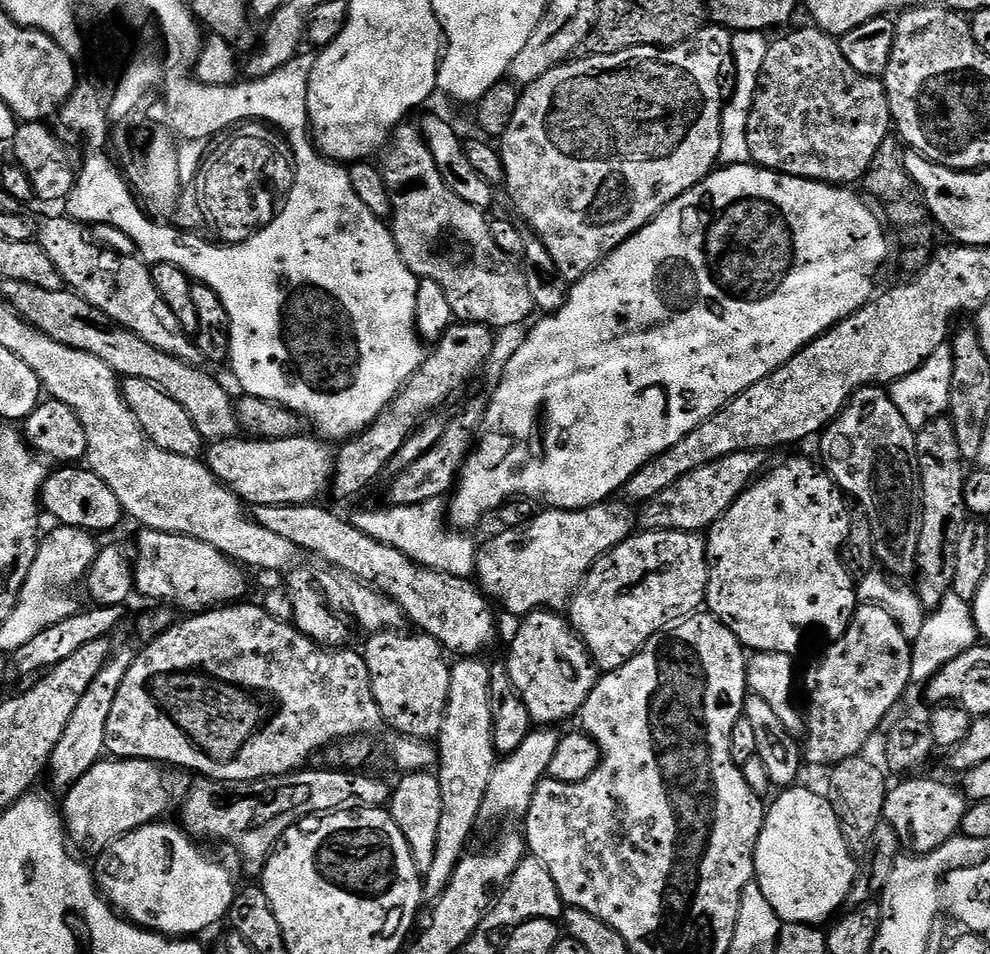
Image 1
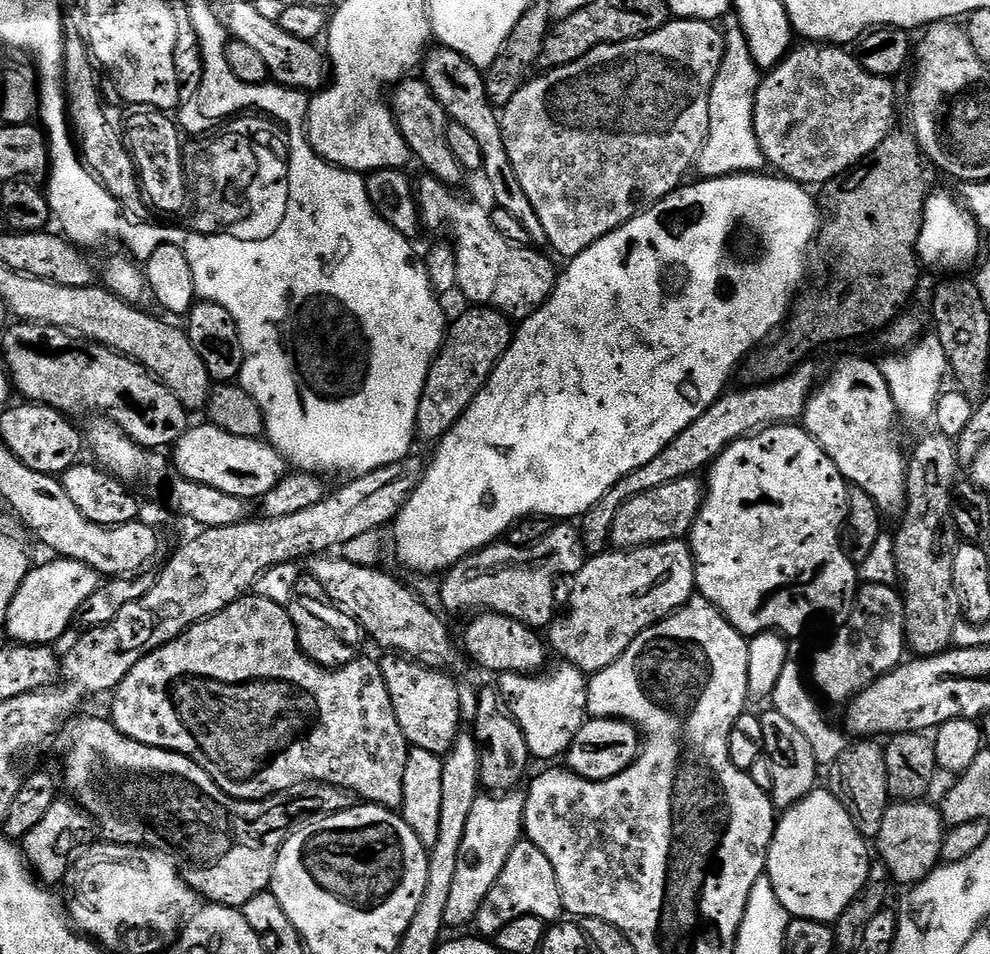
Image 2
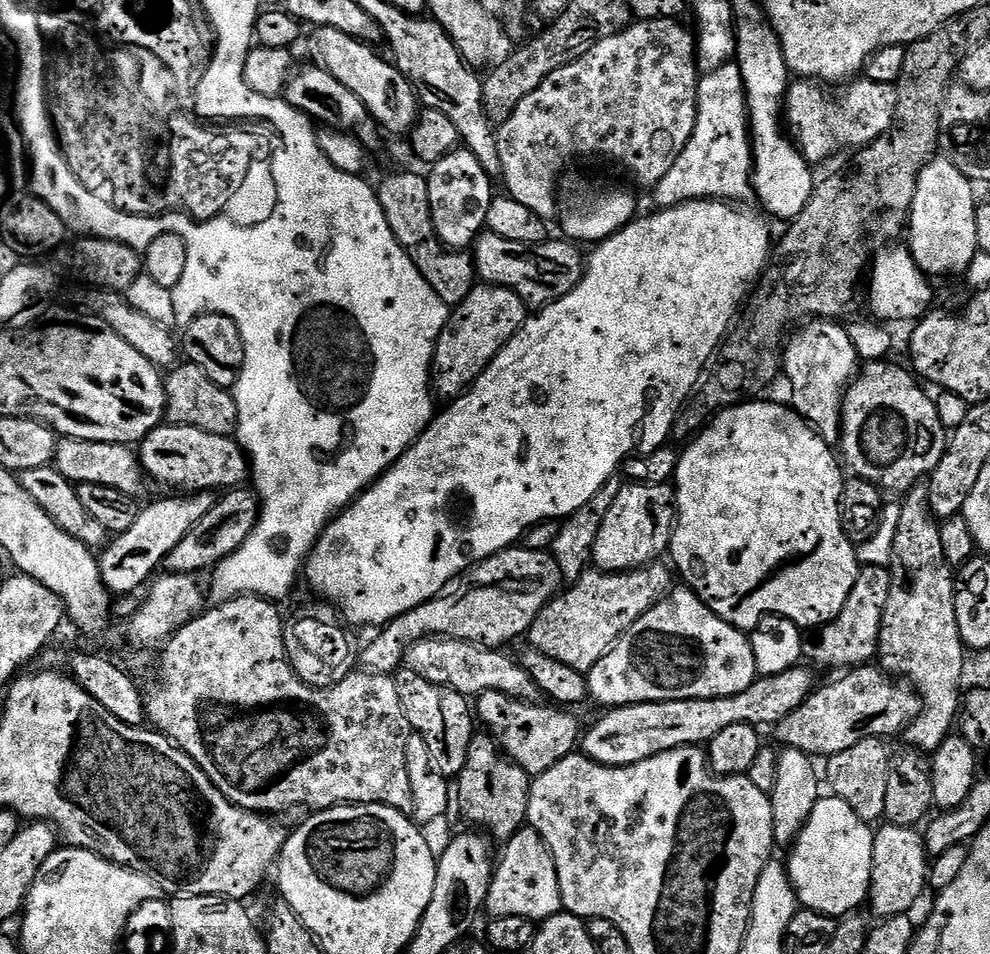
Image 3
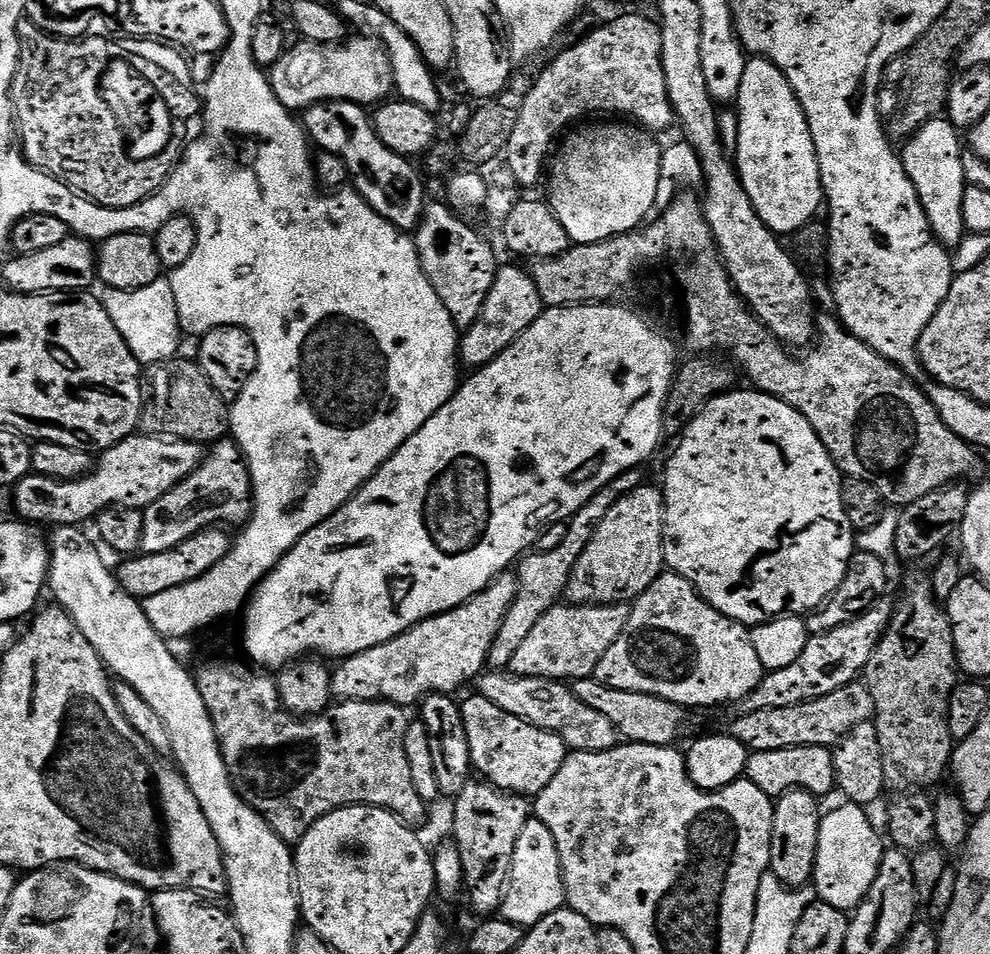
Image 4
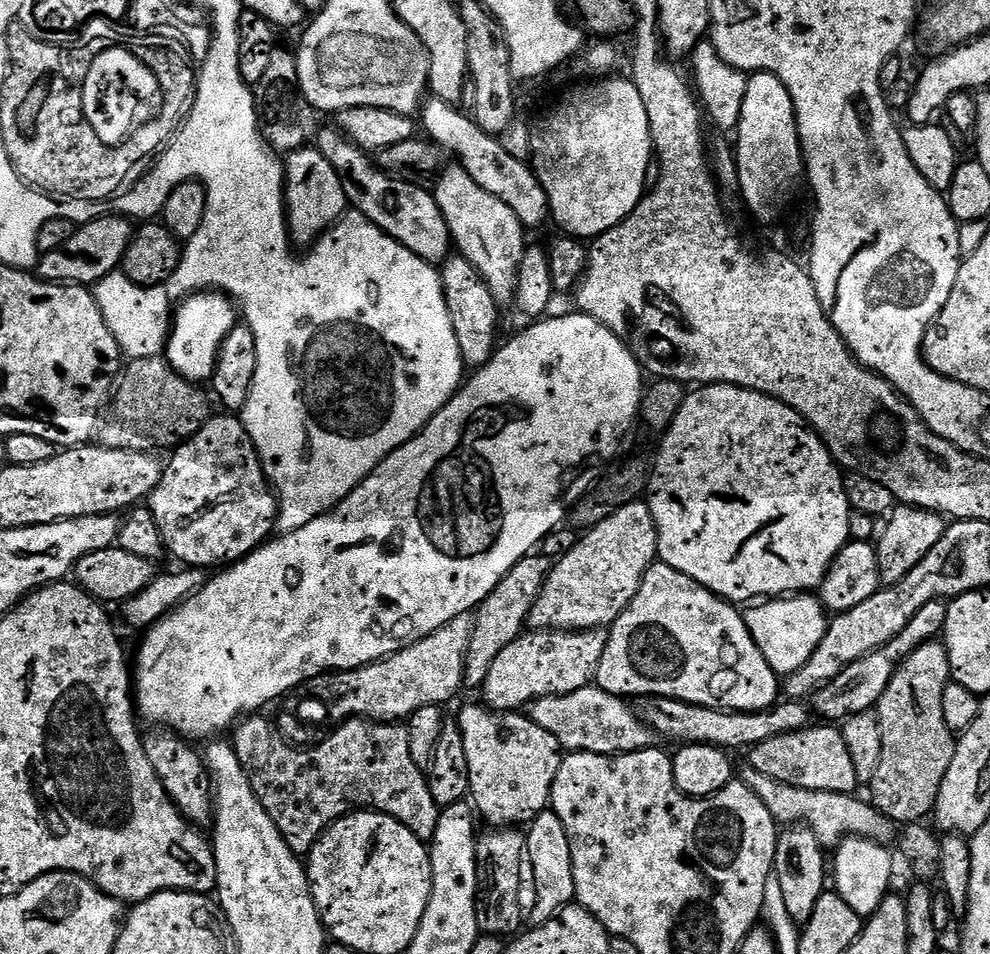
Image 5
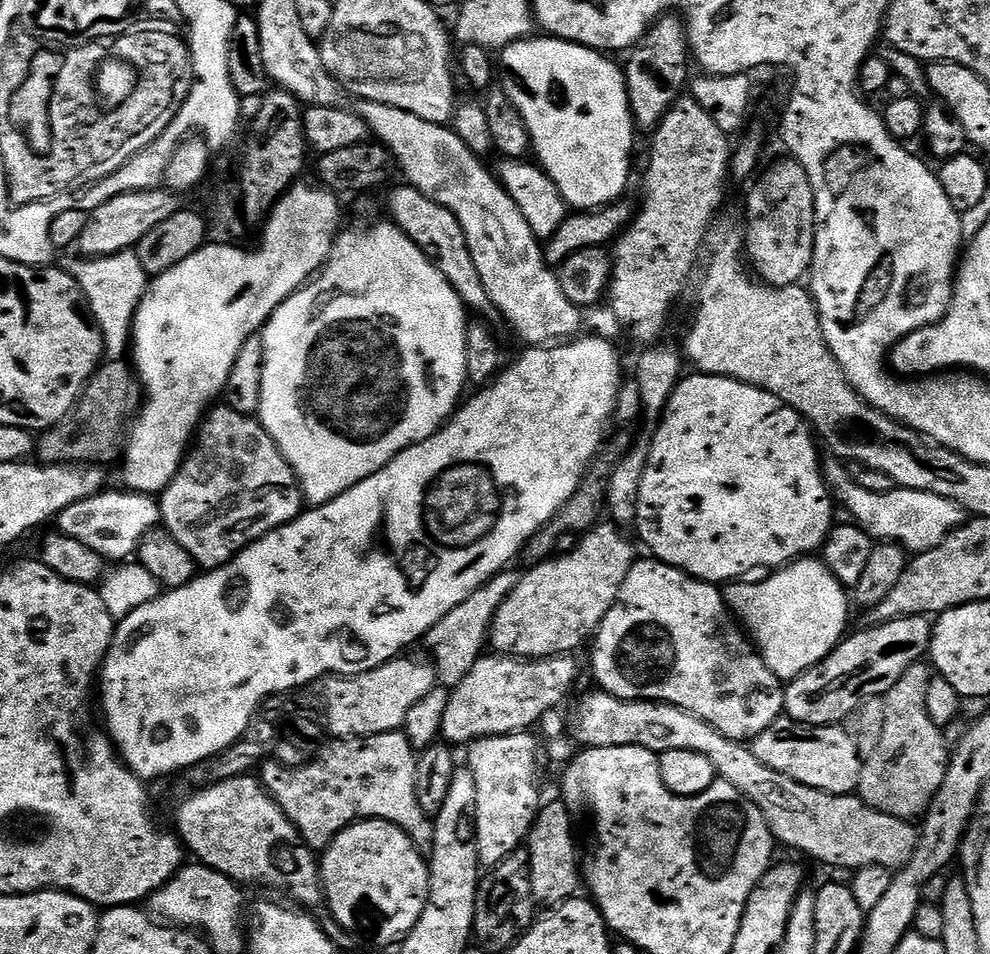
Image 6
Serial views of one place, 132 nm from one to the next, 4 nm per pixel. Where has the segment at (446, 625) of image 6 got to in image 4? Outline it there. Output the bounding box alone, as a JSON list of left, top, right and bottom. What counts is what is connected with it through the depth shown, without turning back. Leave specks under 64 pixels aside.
[487,470,637,669]

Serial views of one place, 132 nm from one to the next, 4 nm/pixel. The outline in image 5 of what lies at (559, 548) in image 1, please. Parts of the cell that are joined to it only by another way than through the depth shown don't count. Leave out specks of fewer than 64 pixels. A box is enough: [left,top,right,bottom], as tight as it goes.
[306,615,472,722]

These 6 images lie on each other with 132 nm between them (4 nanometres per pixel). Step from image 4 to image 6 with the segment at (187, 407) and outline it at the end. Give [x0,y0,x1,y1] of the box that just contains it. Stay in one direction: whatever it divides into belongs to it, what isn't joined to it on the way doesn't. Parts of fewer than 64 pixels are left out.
[34,359,142,466]

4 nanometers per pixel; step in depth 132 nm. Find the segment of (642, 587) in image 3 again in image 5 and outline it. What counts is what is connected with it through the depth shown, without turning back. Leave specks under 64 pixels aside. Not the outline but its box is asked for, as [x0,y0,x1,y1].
[482,628,608,712]

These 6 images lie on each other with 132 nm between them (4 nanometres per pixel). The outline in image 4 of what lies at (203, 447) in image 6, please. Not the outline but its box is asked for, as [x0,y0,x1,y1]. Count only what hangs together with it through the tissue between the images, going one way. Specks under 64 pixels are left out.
[140,438,252,554]

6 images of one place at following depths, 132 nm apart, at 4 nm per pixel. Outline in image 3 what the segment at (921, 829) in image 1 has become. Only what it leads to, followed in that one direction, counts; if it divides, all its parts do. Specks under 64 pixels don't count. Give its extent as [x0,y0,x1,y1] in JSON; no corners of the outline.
[867,823,930,918]

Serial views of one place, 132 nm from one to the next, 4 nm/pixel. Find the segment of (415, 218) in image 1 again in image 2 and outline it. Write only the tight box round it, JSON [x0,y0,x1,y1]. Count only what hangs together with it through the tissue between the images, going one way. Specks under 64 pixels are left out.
[415,175,558,322]

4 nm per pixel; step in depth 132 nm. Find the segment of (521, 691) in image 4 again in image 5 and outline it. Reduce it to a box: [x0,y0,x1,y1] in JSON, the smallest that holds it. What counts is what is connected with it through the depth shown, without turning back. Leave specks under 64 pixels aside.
[530,686,654,756]

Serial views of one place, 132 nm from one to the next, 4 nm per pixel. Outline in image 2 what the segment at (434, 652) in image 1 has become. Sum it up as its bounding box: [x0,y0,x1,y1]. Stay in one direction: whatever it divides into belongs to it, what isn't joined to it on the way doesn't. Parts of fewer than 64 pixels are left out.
[379,654,462,757]

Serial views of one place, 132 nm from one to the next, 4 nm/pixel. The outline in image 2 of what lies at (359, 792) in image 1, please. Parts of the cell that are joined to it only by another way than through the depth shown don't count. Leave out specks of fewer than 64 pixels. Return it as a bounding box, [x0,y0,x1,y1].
[62,716,358,909]

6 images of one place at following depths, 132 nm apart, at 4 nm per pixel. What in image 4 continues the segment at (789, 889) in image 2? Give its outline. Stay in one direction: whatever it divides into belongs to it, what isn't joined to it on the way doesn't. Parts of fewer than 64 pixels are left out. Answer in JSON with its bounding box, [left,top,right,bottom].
[814,805,886,913]

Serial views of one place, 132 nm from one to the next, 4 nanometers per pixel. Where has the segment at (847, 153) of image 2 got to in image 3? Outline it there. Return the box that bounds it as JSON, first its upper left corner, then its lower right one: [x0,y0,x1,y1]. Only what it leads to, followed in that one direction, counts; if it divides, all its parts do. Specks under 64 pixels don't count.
[784,78,898,166]

